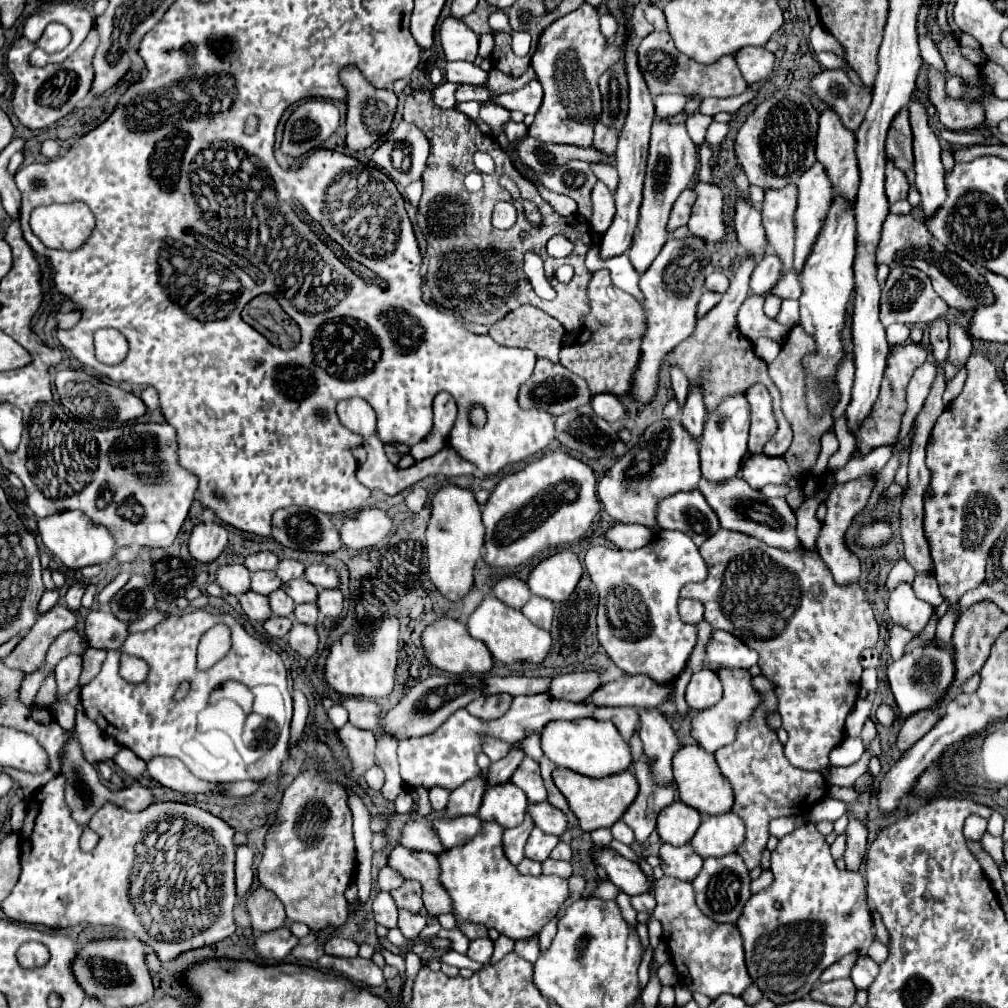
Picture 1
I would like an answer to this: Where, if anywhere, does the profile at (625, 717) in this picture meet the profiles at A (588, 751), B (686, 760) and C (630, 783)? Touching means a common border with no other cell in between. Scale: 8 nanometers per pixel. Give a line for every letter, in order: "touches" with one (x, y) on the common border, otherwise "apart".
A: touches (613, 726)
B: apart
C: apart

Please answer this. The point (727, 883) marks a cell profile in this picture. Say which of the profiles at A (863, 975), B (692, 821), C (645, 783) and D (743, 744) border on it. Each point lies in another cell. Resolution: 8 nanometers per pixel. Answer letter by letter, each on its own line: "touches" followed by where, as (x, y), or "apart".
A: apart
B: apart
C: apart
D: touches (743, 861)

